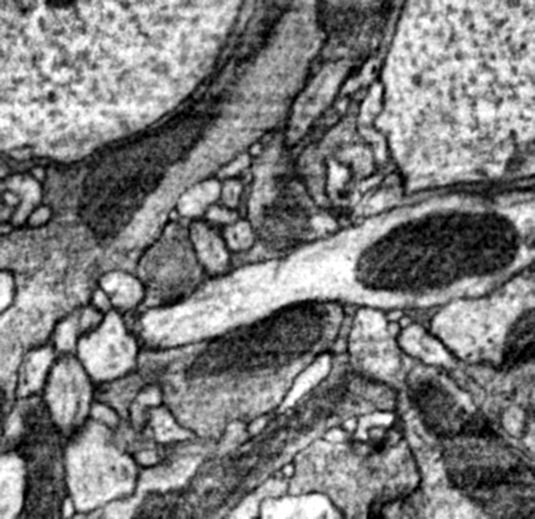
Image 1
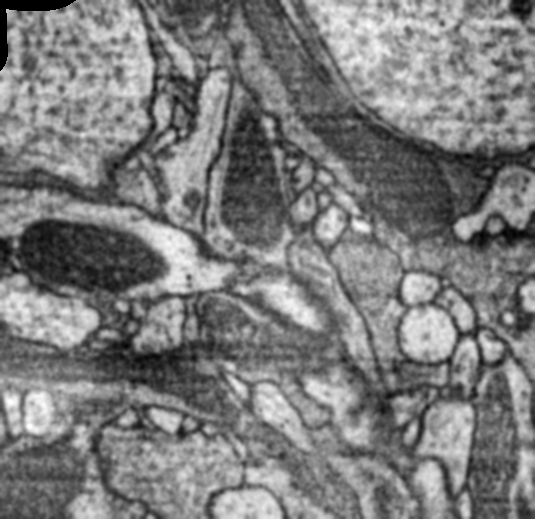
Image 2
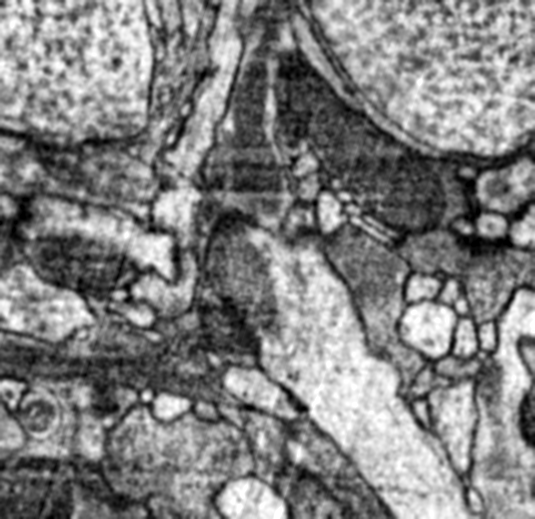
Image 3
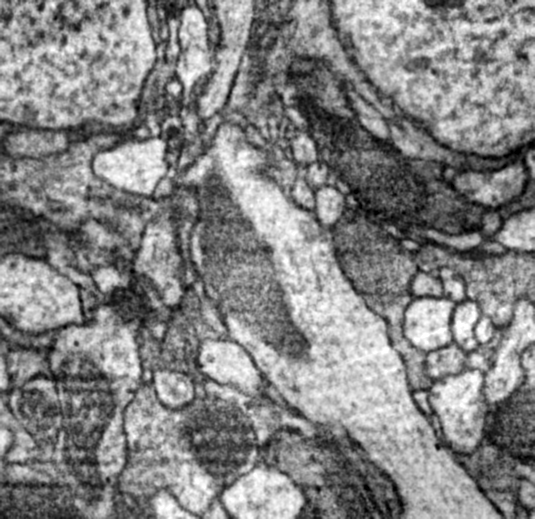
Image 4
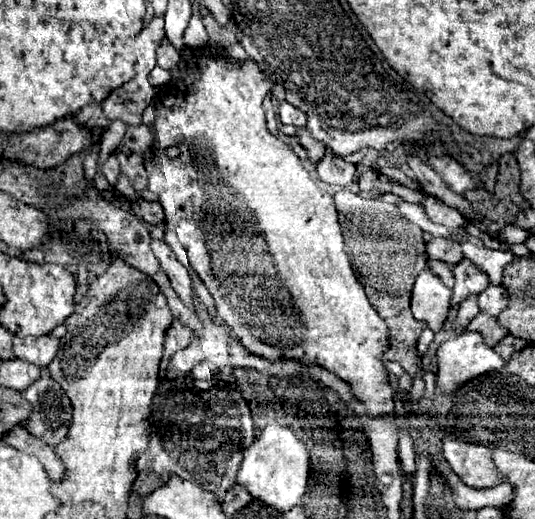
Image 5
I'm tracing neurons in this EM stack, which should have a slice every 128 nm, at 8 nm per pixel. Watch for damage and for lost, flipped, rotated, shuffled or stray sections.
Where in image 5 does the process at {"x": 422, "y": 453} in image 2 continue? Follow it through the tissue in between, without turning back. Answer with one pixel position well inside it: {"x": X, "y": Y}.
{"x": 466, "y": 358}

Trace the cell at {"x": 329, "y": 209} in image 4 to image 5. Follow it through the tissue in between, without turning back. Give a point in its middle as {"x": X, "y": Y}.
{"x": 333, "y": 171}

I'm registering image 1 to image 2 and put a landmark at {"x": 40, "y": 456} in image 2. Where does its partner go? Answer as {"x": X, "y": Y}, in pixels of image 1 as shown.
{"x": 494, "y": 456}

